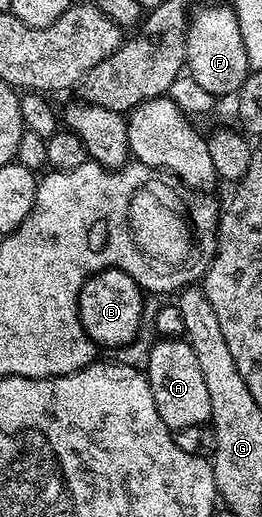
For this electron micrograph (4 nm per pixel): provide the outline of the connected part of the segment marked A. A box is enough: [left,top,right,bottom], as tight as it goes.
[145,338,211,432]

